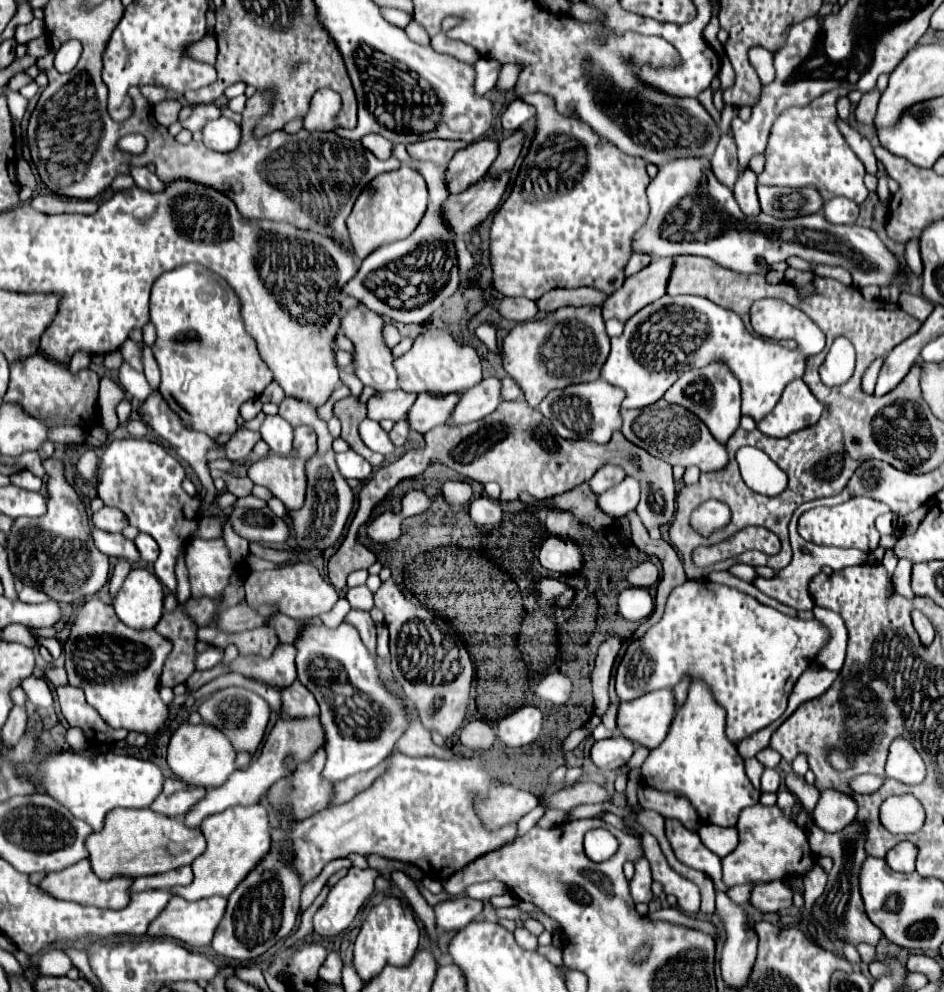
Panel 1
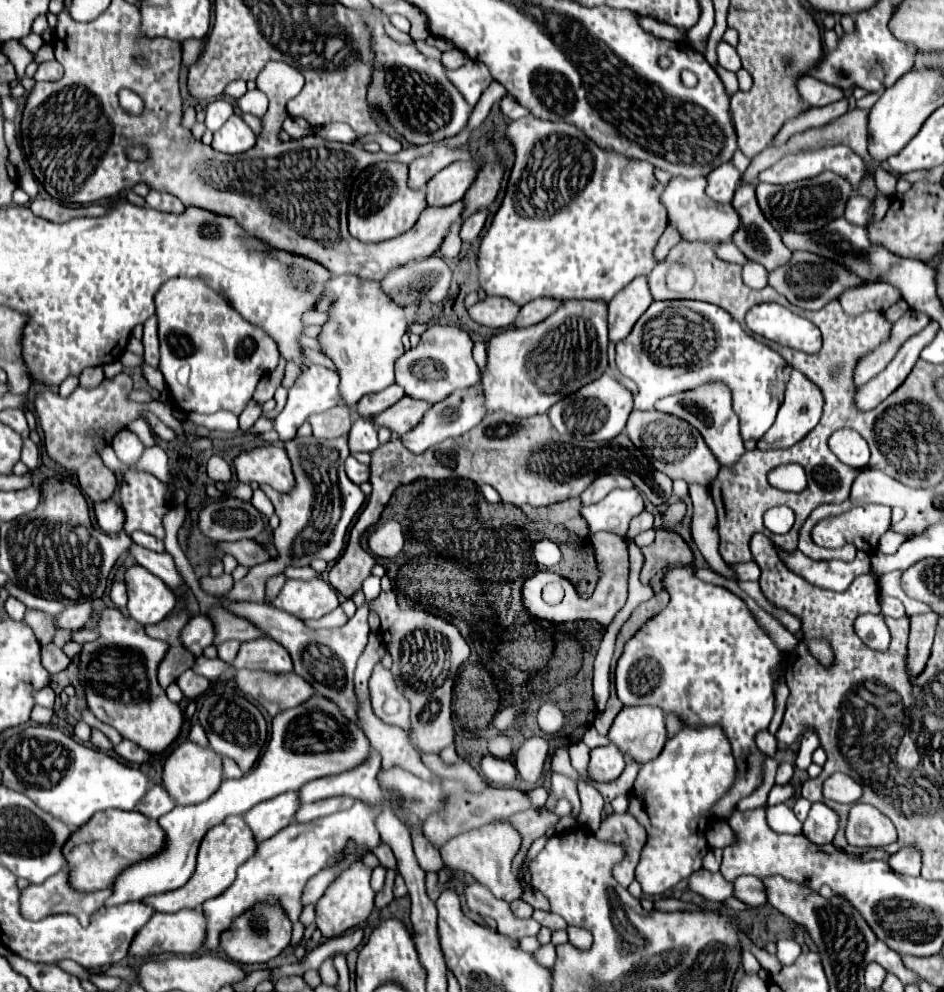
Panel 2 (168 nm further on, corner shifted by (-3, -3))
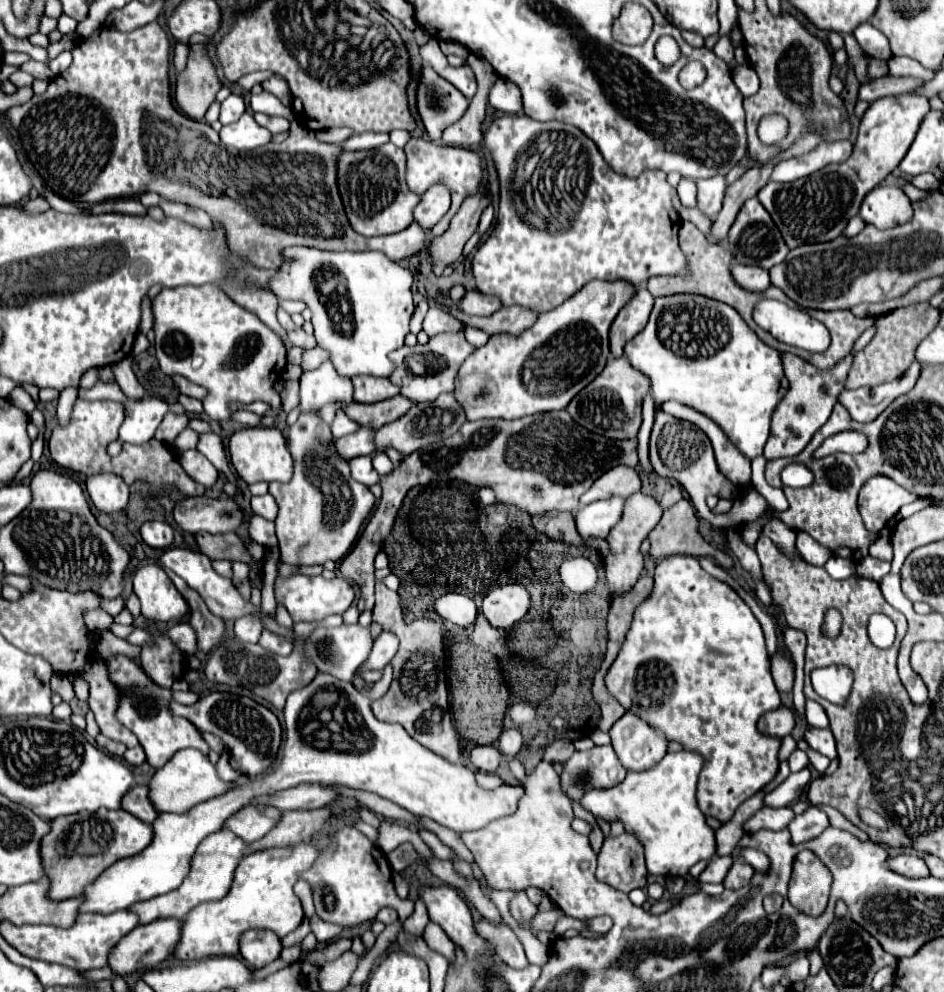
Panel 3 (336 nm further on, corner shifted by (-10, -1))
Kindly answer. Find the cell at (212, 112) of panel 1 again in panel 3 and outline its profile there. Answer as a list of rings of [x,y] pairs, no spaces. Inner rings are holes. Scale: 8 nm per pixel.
[[[230,94],[224,102],[222,102],[222,110],[220,110],[220,122],[222,124],[232,124],[236,122],[242,114],[244,114],[246,106],[244,100],[238,94]]]

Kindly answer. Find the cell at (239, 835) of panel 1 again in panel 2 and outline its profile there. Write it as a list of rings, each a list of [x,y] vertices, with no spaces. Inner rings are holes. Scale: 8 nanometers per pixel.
[[[227,816],[221,824],[213,826],[205,834],[197,854],[197,870],[191,876],[191,880],[179,890],[151,896],[145,902],[155,906],[157,912],[177,912],[181,908],[199,908],[205,900],[223,894],[235,882],[235,870],[255,854],[257,846],[259,844],[255,842],[255,836],[251,834],[247,822],[243,822],[243,816]]]

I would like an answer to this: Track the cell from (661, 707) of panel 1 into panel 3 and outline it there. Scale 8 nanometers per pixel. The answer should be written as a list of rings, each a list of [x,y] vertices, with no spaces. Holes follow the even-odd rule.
[[[626,712],[608,734],[612,738],[612,748],[626,770],[650,770],[666,754],[666,738],[630,712]]]

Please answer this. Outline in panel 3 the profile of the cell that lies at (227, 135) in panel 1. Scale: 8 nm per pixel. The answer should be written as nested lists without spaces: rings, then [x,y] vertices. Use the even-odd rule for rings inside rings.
[[[244,112],[244,114],[246,116],[242,116],[238,122],[230,126],[222,126],[220,130],[222,144],[238,148],[238,150],[254,150],[258,146],[268,144],[272,140],[270,130],[262,128],[250,112]]]

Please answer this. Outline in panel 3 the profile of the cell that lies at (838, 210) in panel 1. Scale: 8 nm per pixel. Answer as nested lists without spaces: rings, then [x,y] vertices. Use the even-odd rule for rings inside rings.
[[[876,186],[860,206],[862,220],[878,230],[906,224],[912,214],[912,202],[898,186]]]

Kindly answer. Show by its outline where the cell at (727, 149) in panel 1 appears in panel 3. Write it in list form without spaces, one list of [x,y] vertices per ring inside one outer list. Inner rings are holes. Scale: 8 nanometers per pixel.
[[[714,176],[714,178],[706,178],[706,180],[698,180],[696,186],[698,186],[696,208],[708,218],[716,218],[716,214],[722,208],[722,198],[726,192],[726,178]]]

